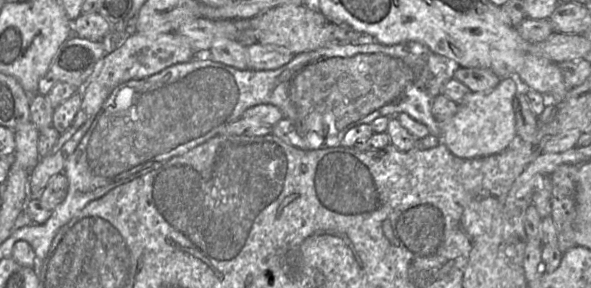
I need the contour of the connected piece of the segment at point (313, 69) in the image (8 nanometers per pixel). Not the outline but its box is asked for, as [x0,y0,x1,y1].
[253,41,456,141]

